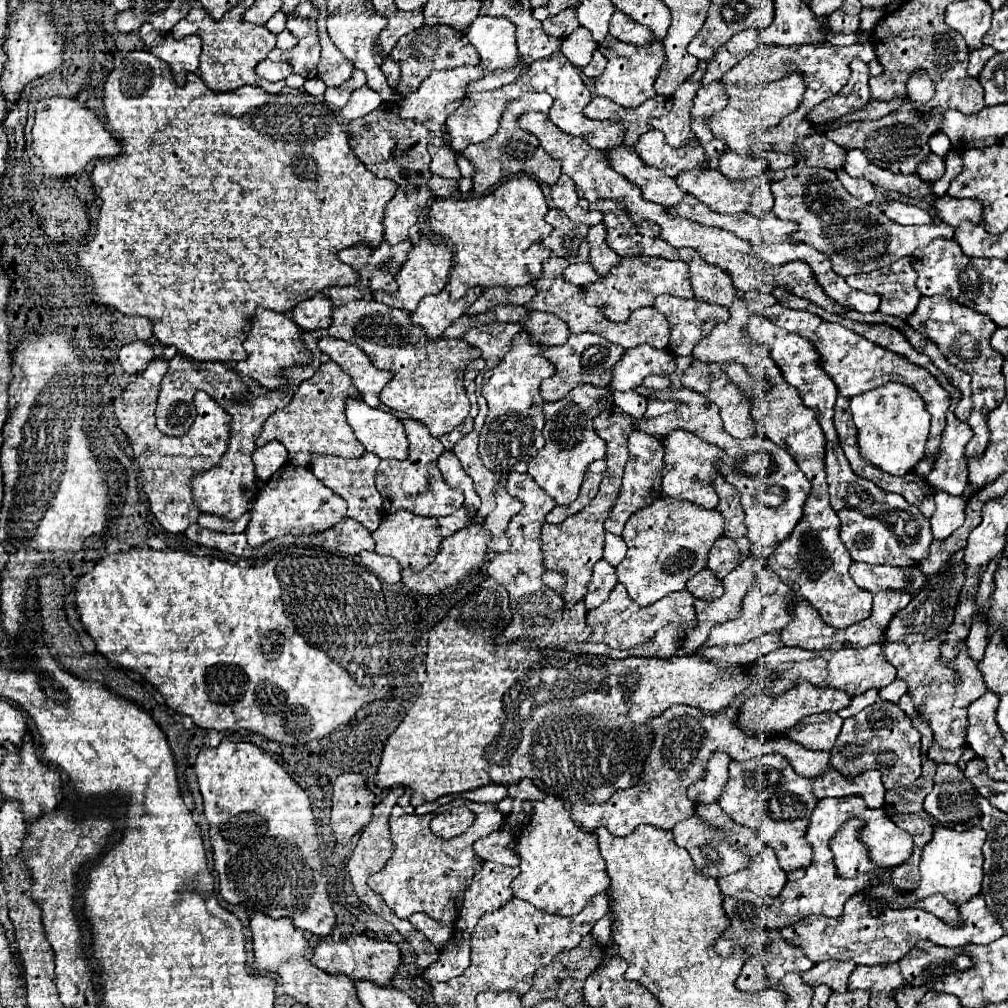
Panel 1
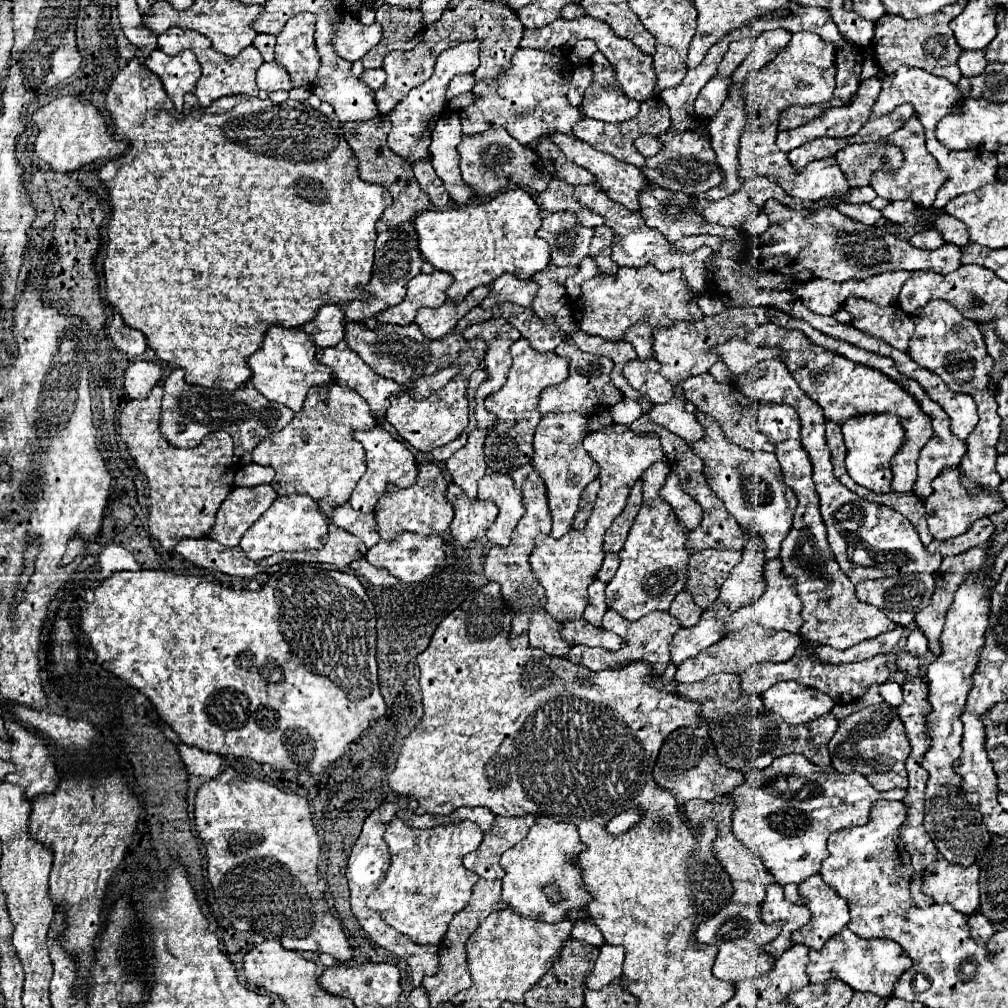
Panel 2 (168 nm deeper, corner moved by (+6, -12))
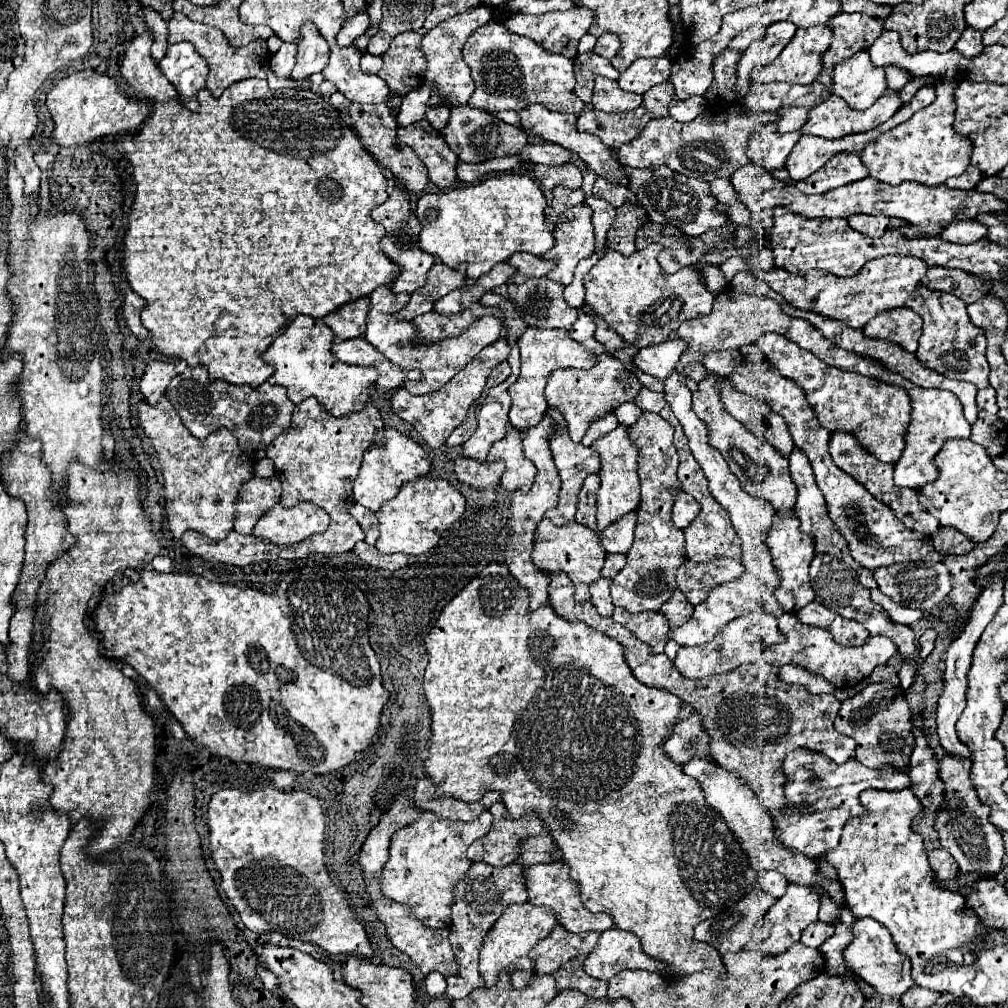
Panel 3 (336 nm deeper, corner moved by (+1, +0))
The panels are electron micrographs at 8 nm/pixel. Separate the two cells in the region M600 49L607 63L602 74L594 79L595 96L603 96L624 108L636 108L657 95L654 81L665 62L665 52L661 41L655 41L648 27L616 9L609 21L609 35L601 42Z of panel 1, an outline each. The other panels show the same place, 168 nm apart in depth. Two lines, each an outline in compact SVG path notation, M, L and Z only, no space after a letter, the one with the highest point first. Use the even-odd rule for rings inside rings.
M617 9L609 21L609 35L635 47L645 47L655 42L654 35L648 27L634 22L627 14Z
M606 35L604 41L601 42L600 49L607 63L602 74L594 79L593 94L595 96L603 96L624 108L636 108L639 104L657 95L654 81L665 62L665 52L661 41L655 41L645 47L635 47L615 40L611 35Z

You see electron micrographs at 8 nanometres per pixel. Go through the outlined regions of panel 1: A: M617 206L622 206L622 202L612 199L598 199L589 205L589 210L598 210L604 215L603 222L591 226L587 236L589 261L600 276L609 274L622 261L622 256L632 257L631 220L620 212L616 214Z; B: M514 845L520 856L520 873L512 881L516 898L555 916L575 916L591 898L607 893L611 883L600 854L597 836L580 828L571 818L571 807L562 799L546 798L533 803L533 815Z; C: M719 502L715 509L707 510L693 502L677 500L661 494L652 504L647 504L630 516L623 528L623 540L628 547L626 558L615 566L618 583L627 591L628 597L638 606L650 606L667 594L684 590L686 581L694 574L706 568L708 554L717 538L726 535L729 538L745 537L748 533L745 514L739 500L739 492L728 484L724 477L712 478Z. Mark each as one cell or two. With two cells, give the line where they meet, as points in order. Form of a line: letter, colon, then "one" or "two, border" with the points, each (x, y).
A: two, border (603, 222), (606, 228), (606, 243), (621, 257)
B: one
C: two, border (714, 509), (723, 519), (723, 534)

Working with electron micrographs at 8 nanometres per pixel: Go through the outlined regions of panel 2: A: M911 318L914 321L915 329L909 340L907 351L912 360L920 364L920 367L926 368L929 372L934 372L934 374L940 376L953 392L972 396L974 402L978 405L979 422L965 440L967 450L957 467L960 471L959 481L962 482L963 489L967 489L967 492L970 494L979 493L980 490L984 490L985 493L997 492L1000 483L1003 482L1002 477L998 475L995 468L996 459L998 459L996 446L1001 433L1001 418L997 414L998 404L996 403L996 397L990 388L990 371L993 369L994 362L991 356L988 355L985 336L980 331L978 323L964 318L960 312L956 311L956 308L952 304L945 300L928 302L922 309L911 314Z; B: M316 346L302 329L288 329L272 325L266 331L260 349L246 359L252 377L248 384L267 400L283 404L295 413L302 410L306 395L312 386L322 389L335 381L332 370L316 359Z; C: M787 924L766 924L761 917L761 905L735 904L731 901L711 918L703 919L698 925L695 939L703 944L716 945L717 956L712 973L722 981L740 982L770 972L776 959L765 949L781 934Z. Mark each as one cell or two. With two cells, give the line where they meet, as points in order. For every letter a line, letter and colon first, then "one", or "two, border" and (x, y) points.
A: one
B: one
C: one

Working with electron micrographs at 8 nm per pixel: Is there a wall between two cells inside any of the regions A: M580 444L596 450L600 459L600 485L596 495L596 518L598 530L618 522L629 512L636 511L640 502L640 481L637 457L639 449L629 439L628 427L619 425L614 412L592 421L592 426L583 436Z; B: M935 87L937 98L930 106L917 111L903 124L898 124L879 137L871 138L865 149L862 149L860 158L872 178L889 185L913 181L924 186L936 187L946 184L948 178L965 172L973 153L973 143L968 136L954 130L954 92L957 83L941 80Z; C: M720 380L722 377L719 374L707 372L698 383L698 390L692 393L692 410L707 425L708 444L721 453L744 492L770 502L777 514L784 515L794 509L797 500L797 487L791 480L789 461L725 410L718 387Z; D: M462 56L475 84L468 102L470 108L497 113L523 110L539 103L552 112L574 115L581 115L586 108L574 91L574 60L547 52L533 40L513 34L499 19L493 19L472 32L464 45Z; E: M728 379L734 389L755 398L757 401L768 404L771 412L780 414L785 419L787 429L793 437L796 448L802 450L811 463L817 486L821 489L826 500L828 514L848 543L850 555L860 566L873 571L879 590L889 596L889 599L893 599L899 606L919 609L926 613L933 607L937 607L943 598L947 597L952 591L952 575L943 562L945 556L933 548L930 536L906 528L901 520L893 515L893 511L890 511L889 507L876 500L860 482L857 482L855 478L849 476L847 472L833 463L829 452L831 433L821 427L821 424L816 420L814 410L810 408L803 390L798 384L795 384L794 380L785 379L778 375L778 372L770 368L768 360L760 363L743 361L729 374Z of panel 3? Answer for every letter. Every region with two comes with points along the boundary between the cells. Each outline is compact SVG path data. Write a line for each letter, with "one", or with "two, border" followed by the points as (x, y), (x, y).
A: two, border (619, 425), (599, 437), (589, 446)
B: one
C: one
D: one
E: two, border (942, 561), (905, 560), (877, 567), (873, 571)

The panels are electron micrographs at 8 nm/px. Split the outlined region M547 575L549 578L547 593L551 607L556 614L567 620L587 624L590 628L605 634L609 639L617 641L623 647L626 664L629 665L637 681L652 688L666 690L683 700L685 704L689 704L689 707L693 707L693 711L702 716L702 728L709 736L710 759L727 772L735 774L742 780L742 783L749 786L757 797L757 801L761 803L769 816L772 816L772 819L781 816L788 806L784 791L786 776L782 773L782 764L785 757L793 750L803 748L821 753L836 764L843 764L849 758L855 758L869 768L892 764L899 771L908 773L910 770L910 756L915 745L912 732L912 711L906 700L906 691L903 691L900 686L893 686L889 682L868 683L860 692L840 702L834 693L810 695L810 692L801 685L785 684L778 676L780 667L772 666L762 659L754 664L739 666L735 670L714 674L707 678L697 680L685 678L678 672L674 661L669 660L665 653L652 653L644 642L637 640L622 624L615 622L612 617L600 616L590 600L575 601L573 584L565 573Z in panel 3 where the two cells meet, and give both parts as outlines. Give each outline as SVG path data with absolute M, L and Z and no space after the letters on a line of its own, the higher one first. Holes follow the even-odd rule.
M565 573L547 575L547 593L556 614L567 620L587 624L617 641L623 647L626 664L637 681L666 690L693 707L693 711L702 716L702 728L709 736L710 759L749 786L772 819L781 816L788 806L784 791L786 776L782 773L782 764L790 752L803 748L821 753L836 764L854 758L855 741L837 732L834 726L841 707L834 693L810 695L801 685L785 684L778 676L780 667L772 666L762 659L707 678L685 678L665 653L652 653L644 642L637 640L622 624L615 622L612 617L600 616L590 600L575 601L573 584Z
M872 682L860 692L841 702L834 723L837 732L853 738L856 743L854 758L869 768L892 764L908 773L910 756L915 745L912 732L912 711L906 700L906 691L889 682Z

